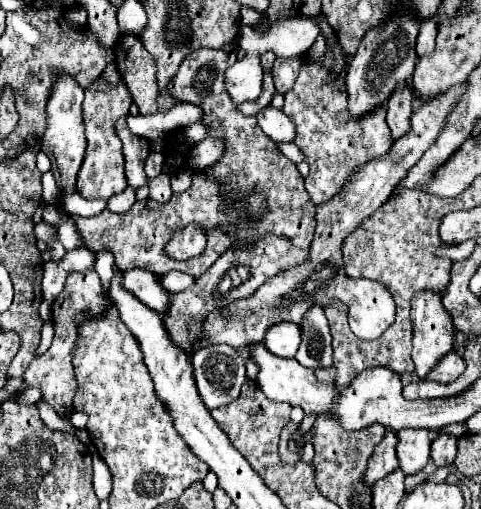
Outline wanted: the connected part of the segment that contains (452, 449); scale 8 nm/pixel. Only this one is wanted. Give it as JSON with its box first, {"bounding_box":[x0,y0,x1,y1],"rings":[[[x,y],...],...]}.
{"bounding_box":[431,433,457,467],"rings":[[[441,433],[431,443],[431,459],[437,467],[445,467],[453,463],[457,457],[457,437],[449,433]]]}

